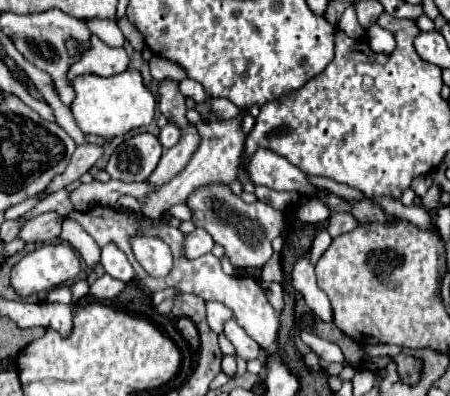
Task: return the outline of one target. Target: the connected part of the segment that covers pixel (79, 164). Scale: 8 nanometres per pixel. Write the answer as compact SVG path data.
M84 143L84 145L78 145L72 159L70 159L70 165L66 167L66 171L62 175L58 175L52 185L48 187L48 191L58 191L62 189L64 185L80 179L86 171L90 171L90 167L98 161L98 157L104 153L104 147L106 145L98 145L98 143Z

